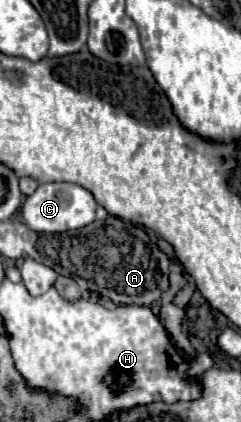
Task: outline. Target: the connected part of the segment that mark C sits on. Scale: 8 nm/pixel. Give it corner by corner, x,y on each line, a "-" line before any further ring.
43,183
37,187
33,195
29,195
21,207
23,219
29,225
29,229
37,233
63,233
73,231
89,225
95,219
97,203
93,195
83,189
81,185
73,183

